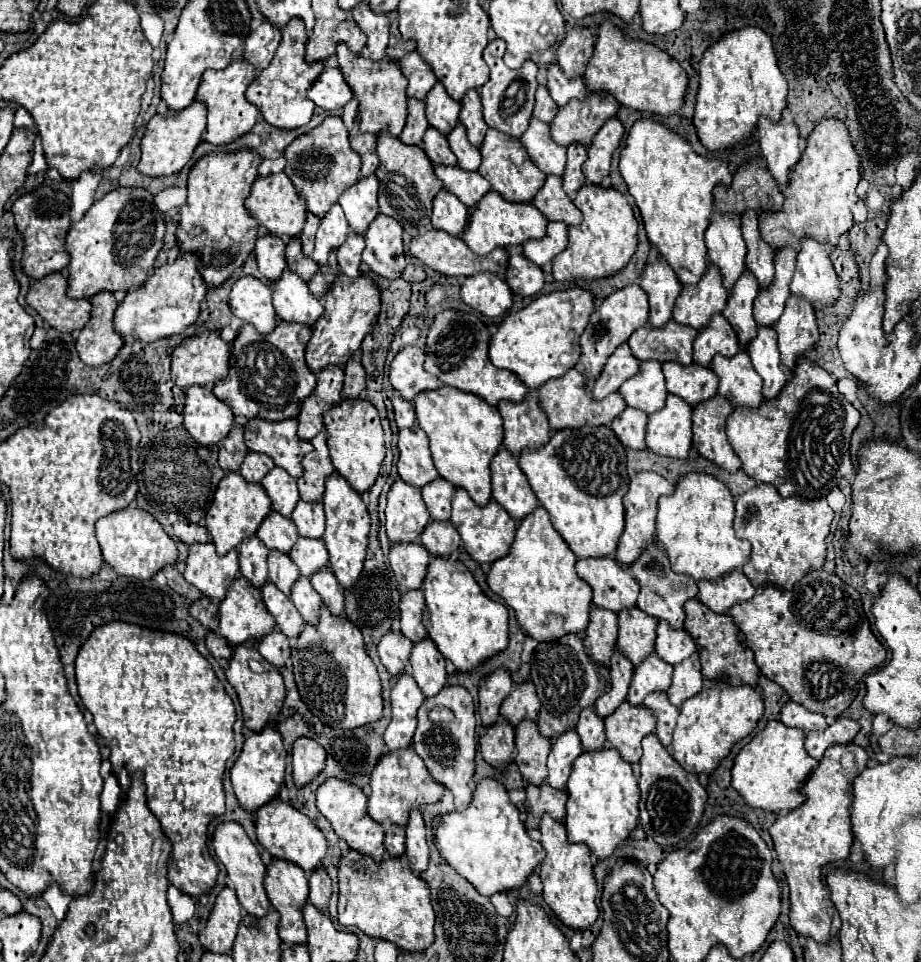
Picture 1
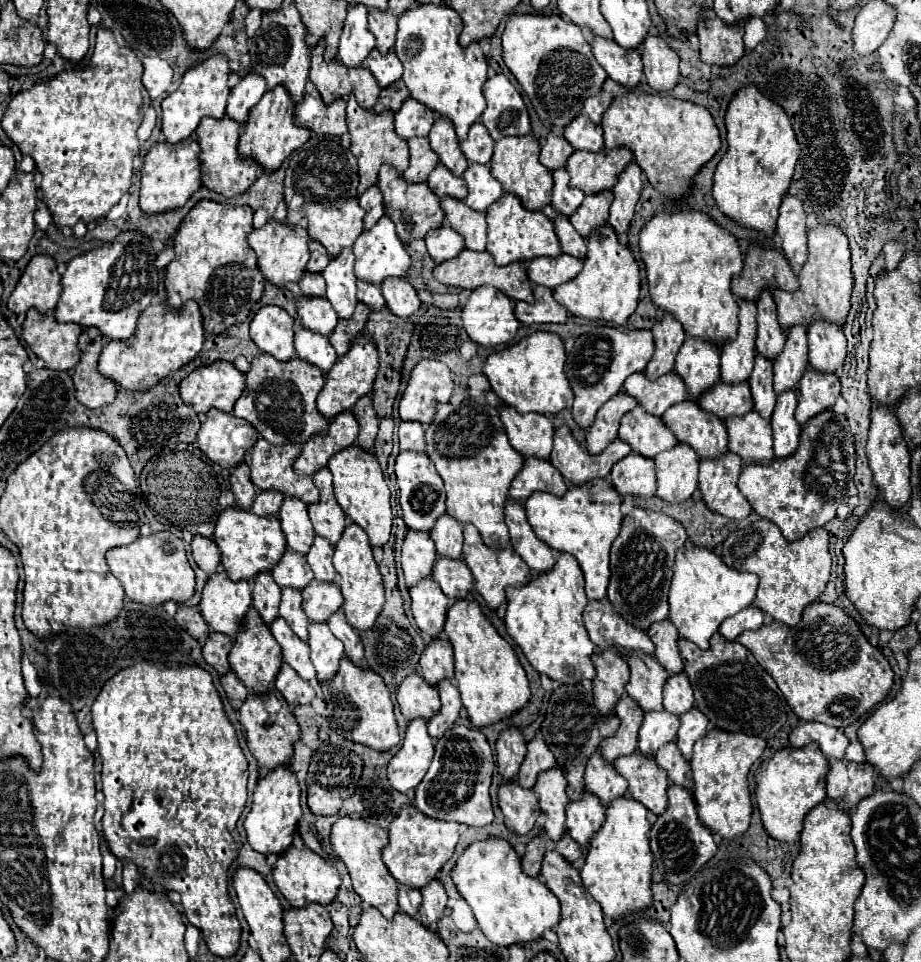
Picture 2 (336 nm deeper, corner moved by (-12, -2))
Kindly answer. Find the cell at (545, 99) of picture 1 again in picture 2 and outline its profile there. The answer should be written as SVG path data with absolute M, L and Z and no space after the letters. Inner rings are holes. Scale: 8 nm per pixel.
M550 132L546 136L546 142L542 146L542 152L540 152L540 162L550 168L550 170L556 170L556 168L562 168L568 160L568 156L574 152L574 148L570 144L566 144L566 138L562 134L556 134L556 132Z

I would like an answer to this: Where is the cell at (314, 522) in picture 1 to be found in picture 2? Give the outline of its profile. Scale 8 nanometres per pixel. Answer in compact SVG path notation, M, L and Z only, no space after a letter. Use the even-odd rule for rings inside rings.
M318 534L314 536L314 542L306 554L306 560L318 580L328 580L328 582L336 580L336 570L332 566L332 544L326 542L326 538Z

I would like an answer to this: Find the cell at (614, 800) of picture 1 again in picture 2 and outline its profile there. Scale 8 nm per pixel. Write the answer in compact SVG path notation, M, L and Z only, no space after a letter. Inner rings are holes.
M618 798L606 806L606 820L590 840L580 878L584 888L600 902L604 916L618 920L628 912L642 910L652 904L652 852L648 844L648 810L632 798Z

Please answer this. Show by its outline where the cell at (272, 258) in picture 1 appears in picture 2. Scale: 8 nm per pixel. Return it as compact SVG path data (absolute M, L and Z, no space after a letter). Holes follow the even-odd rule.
M292 294L298 318L304 328L316 330L320 334L330 334L338 322L338 314L330 308L330 302L326 298L306 298L304 294Z

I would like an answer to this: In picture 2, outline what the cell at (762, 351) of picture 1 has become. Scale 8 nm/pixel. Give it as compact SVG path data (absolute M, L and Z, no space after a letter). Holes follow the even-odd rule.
M786 390L778 394L776 408L772 414L772 430L774 430L774 454L776 458L790 456L798 448L800 440L800 424L794 418L796 410L796 392Z

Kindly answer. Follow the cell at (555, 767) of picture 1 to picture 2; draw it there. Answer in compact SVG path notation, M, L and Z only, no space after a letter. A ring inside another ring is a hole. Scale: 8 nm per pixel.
M584 788L580 800L566 804L566 828L584 852L588 848L590 838L594 836L594 830L598 830L602 822L604 806L602 802L598 802L598 798L594 798L594 794L590 794L590 790Z

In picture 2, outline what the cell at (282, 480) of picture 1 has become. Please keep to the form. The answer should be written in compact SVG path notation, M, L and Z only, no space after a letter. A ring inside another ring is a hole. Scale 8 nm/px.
M284 498L282 510L278 512L288 548L292 548L294 552L300 552L300 554L306 554L314 540L314 528L310 526L310 518L308 518L306 510L308 508L302 500Z

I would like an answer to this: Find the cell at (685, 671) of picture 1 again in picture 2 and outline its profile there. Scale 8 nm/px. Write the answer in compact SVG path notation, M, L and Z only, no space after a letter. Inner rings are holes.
M694 706L694 710L688 710L686 714L680 716L680 730L678 730L678 748L684 754L684 758L692 756L692 746L698 738L702 738L706 734L706 726L708 720L706 716Z

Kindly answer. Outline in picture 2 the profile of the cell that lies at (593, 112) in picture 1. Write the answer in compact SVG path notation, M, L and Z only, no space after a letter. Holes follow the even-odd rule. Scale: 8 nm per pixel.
M624 146L614 150L602 150L598 154L576 150L566 162L566 170L572 178L570 184L586 194L612 188L616 184L616 176L632 158L634 156Z

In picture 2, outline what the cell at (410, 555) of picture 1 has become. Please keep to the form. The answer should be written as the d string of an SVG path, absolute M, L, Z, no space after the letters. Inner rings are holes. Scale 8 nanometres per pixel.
M424 578L418 586L412 586L410 596L416 626L436 638L442 632L450 600L442 594L442 590L438 590L438 586L434 586L432 578Z

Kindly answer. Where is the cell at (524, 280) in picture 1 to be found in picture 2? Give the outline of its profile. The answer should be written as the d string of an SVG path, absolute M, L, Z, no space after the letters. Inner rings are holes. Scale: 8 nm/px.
M534 286L534 302L516 302L514 314L524 324L534 322L566 322L568 312L562 304L554 302L552 290L546 290L546 286Z

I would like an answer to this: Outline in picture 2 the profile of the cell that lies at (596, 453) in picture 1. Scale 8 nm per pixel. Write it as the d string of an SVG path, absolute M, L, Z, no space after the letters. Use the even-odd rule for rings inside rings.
M608 478L590 480L586 484L570 484L566 494L562 494L562 498L554 498L554 494L532 494L524 502L528 522L532 524L538 538L544 540L554 550L570 552L580 562L580 568L582 568L584 578L586 578L586 596L588 596L588 600L600 600L600 598L606 596L608 578L610 578L610 546L616 540L616 536L620 534L620 526L622 526L622 518L624 518L622 512L620 512L620 504L622 504L622 498L610 486Z

